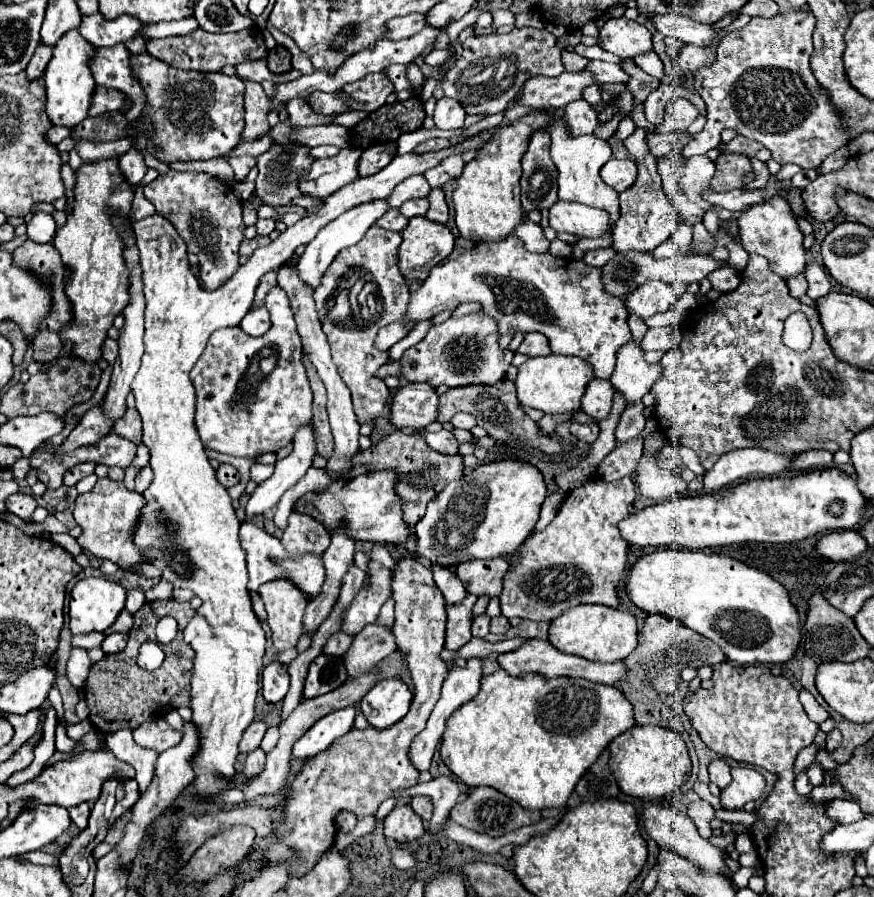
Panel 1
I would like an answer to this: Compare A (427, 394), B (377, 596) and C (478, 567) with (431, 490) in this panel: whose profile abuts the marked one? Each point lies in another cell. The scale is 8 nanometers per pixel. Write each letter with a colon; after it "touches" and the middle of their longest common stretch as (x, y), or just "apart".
A: touches (407, 429)
B: apart
C: apart

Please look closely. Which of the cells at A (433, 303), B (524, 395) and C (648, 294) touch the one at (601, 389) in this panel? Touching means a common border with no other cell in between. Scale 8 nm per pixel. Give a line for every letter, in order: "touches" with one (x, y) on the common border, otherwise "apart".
A: touches (602, 378)
B: touches (584, 392)
C: apart

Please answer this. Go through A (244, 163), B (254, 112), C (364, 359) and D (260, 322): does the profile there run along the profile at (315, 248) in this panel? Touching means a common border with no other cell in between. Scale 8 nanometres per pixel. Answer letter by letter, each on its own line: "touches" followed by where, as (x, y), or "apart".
A: apart
B: apart
C: touches (338, 254)
D: apart

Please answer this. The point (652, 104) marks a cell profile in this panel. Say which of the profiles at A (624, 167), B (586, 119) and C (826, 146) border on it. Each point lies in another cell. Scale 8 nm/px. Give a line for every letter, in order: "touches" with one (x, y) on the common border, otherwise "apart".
A: apart
B: apart
C: touches (702, 99)

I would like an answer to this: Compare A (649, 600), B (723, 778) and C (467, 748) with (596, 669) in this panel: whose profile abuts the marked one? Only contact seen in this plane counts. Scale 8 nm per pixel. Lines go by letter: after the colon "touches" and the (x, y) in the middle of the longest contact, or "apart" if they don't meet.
A: apart
B: apart
C: touches (555, 677)

